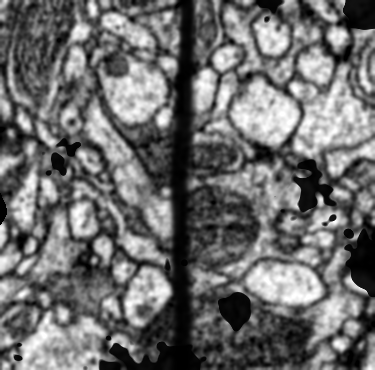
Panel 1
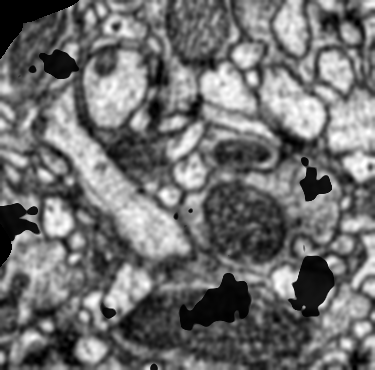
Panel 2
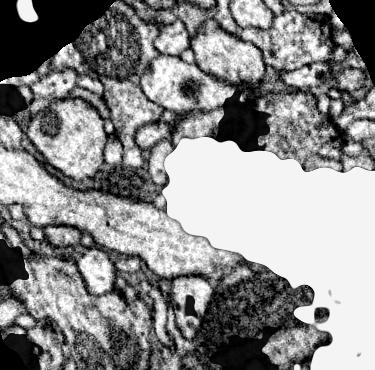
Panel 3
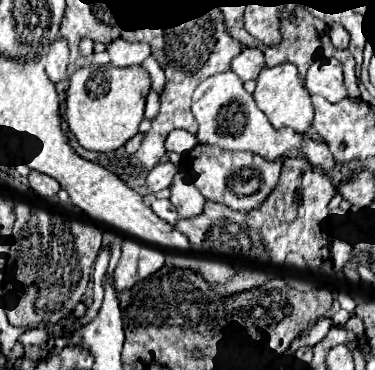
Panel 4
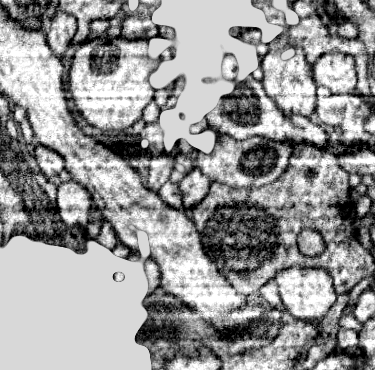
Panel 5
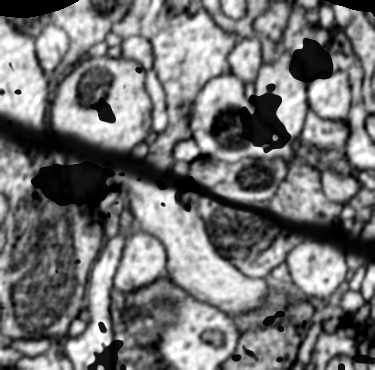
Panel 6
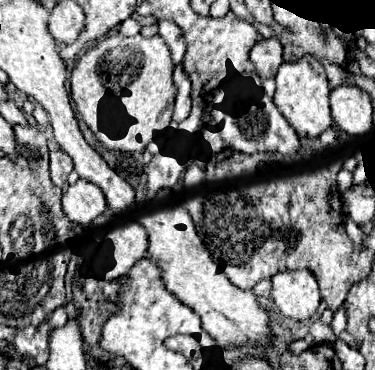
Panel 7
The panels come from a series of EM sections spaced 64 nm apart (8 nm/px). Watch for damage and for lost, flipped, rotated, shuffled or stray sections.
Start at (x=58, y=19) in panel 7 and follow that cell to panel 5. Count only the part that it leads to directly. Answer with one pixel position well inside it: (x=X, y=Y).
(x=63, y=28)

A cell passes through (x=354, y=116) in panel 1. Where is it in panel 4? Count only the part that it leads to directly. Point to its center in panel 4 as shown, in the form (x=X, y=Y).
(x=355, y=129)

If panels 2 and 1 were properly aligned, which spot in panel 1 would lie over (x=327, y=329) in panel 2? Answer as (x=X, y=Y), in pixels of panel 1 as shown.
(x=314, y=328)

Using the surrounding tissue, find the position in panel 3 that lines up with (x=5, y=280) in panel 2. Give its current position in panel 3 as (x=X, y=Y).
(x=81, y=360)

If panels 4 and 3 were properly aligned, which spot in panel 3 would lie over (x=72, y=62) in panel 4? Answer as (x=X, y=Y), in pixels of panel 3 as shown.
(x=17, y=120)

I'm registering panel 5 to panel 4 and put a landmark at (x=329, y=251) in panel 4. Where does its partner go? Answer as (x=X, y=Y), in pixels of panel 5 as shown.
(x=349, y=224)

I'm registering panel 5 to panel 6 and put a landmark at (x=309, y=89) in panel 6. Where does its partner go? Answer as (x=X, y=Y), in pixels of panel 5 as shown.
(x=316, y=69)

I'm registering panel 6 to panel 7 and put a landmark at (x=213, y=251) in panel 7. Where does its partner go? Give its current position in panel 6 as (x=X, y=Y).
(x=225, y=253)

